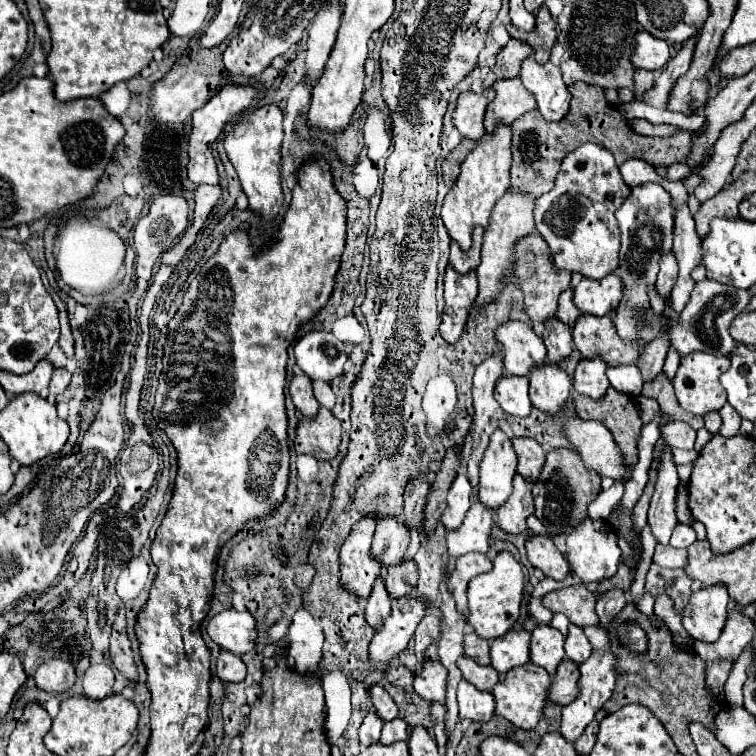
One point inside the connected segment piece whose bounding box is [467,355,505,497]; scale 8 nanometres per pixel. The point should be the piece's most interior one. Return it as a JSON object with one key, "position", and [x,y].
{"position":[487,411]}

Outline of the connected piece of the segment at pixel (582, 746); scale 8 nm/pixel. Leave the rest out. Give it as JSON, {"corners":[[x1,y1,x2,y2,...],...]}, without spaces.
{"corners":[[591,721,591,723,585,727,583,735,575,741,575,749,577,749,581,755,589,755,589,751,593,749,593,743,595,743,595,739,597,739,597,733,599,733,599,721]]}

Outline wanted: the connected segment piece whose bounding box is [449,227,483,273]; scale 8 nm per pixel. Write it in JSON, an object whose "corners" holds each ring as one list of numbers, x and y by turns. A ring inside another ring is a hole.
{"corners":[[475,227,473,243,471,243,471,247,467,251,463,251,457,243,451,243,449,263,453,265,453,269,459,271,459,273,469,273,469,271,477,269,479,263,481,263,481,259,479,259,481,243,483,243,483,227]]}

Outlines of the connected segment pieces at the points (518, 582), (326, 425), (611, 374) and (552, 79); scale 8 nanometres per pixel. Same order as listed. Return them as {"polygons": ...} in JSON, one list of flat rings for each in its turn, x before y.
{"polygons":[[[503,551,495,557,493,569,489,573,483,573,483,575,471,579,471,583,467,585,467,603,469,603,467,623,475,629,475,633,479,637,497,639,513,627,513,623,519,619,523,587,525,587,525,577,523,577,521,565,507,551]],[[319,407,319,413,309,419,309,417,299,417,299,423,297,423,297,431,295,431,295,441,293,441,293,447,297,453,307,453,307,455,313,455,315,459,321,459,321,461,329,461,337,455,337,447,341,443,341,425,339,421,333,417,333,413,325,407]],[[637,363,609,367,607,369,607,379,609,379,611,387,615,387,617,391,621,391,625,395,631,395,631,397,639,397,641,395,643,379,641,379,641,373,637,369]],[[529,55,521,63,519,77,523,85,533,93,537,109,547,121,559,121,567,115,571,93,563,83,561,69,557,65,551,61,537,63,533,55]]]}

